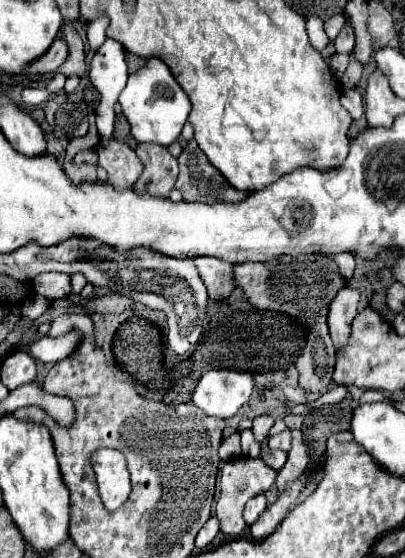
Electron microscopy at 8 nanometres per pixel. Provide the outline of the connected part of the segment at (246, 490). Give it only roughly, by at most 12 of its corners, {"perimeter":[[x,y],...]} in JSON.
{"perimeter":[[239,457],[221,469],[215,515],[221,531],[243,535],[243,507],[267,493],[277,471]]}

